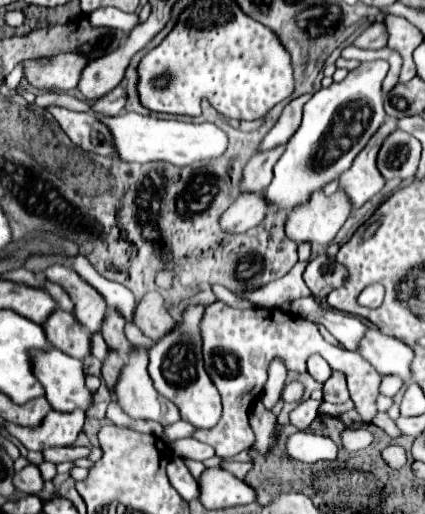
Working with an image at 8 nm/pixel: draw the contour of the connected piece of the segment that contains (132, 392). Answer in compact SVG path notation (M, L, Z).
M134 346L130 356L128 356L128 362L120 370L120 378L112 390L112 400L134 420L156 420L162 426L174 424L176 420L180 420L180 412L168 398L162 398L162 394L158 394L158 390L152 386L152 378L148 374L146 366L148 366L146 348Z

